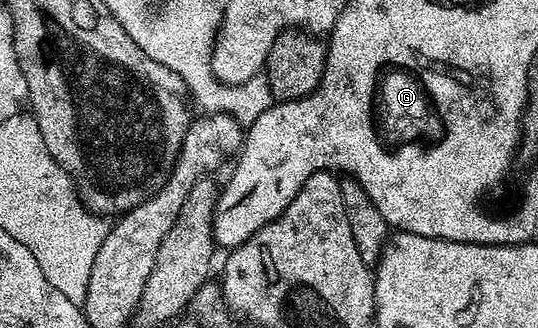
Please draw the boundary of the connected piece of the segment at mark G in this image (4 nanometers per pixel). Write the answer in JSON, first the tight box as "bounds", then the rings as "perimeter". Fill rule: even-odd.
{"bounds":[370,58,447,158],"perimeter":[[[386,58],[386,62],[374,66],[374,82],[370,85],[370,134],[374,134],[374,142],[378,142],[378,150],[382,150],[386,158],[398,158],[398,154],[406,154],[406,150],[434,154],[438,146],[445,144],[447,132],[444,108],[438,106],[436,91],[430,90],[430,82],[422,78],[422,70],[414,70],[414,66],[406,66],[406,62],[394,62],[394,58]]]}

